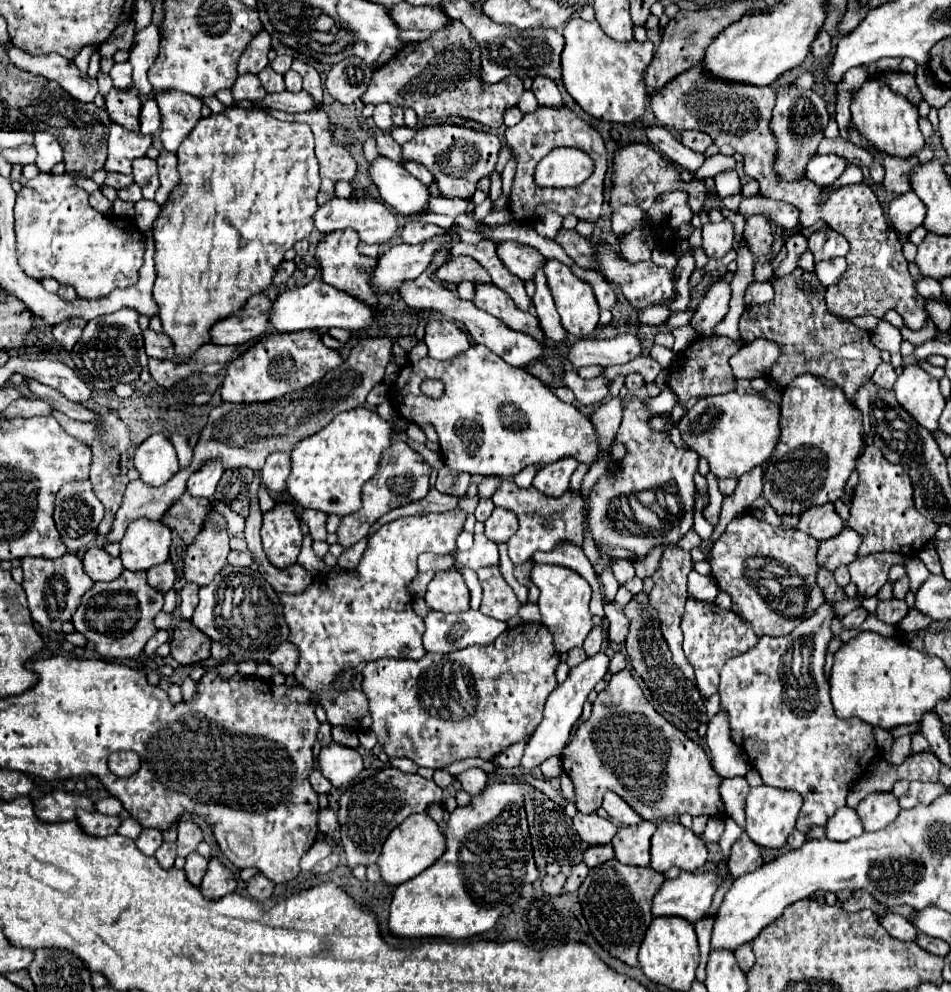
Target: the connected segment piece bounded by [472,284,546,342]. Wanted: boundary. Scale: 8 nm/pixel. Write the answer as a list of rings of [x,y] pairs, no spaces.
[[[474,284],[474,298],[472,302],[480,308],[486,310],[488,314],[500,318],[506,326],[510,326],[512,330],[520,330],[526,334],[532,334],[534,338],[540,338],[540,342],[544,342],[544,332],[538,324],[538,318],[530,312],[520,310],[512,298],[508,298],[508,294],[504,294],[500,288],[492,286],[492,284]]]

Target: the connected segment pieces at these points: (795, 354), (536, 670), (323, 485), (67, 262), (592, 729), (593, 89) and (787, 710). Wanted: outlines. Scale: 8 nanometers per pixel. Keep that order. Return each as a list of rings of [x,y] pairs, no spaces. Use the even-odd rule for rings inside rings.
[[[796,268],[788,276],[772,278],[776,296],[760,306],[746,308],[740,318],[740,336],[746,342],[754,338],[776,340],[782,346],[782,356],[772,366],[768,376],[778,380],[784,388],[798,374],[816,374],[840,384],[852,400],[856,388],[864,378],[872,376],[882,362],[880,350],[870,342],[870,334],[858,330],[848,318],[840,318],[826,308],[826,288],[822,288],[814,272]]]
[[[520,624],[506,630],[488,646],[468,646],[452,654],[426,654],[420,660],[376,660],[362,670],[362,690],[370,702],[372,730],[388,758],[410,758],[418,766],[446,768],[464,758],[496,758],[510,744],[532,734],[542,722],[548,694],[556,688],[554,670],[560,656],[546,626]]]
[[[362,406],[356,410],[348,410],[344,414],[336,414],[328,426],[324,426],[322,430],[304,438],[302,442],[294,446],[292,464],[290,464],[292,472],[288,476],[286,490],[302,508],[314,508],[314,510],[322,510],[326,514],[338,514],[338,516],[352,514],[360,508],[362,484],[376,474],[382,454],[384,450],[390,448],[390,444],[392,444],[392,426],[384,422],[374,410]]]
[[[40,174],[34,180],[28,180],[16,196],[14,216],[16,216],[14,230],[16,230],[18,264],[28,276],[34,276],[36,280],[52,276],[60,284],[72,286],[82,298],[88,300],[104,298],[112,290],[128,288],[138,280],[138,270],[144,262],[142,260],[144,238],[136,228],[136,224],[128,218],[96,212],[88,204],[88,194],[82,188],[78,188],[74,180],[68,178],[66,174],[62,176]]]
[[[622,670],[612,676],[606,688],[600,694],[618,694],[618,712],[602,702],[596,702],[592,708],[592,716],[578,726],[572,742],[562,752],[562,766],[564,772],[570,776],[576,788],[576,806],[584,814],[596,812],[600,808],[602,796],[610,790],[624,798],[636,814],[646,820],[666,820],[678,818],[680,814],[688,812],[690,816],[708,816],[708,818],[726,818],[724,802],[720,798],[720,780],[722,776],[714,772],[704,748],[690,740],[684,732],[672,726],[664,716],[660,716],[654,706],[644,696],[640,682],[634,678],[630,670]]]
[[[572,18],[564,28],[564,52],[562,52],[562,80],[570,96],[598,120],[628,124],[644,114],[646,90],[642,84],[642,72],[654,56],[652,42],[612,42],[596,20],[586,22]]]
[[[824,600],[824,604],[806,618],[786,636],[780,638],[760,638],[754,648],[738,654],[726,662],[720,672],[720,704],[728,710],[732,740],[740,744],[750,756],[752,766],[760,772],[764,784],[776,788],[790,788],[802,794],[804,806],[796,828],[806,832],[812,824],[824,826],[838,808],[846,806],[846,796],[854,780],[858,780],[868,768],[870,760],[876,756],[876,740],[872,726],[860,718],[838,718],[832,710],[828,696],[828,680],[824,676],[824,656],[828,642],[832,640],[830,622],[838,618],[834,604]]]

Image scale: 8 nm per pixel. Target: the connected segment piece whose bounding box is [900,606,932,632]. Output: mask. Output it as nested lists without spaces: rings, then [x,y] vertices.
[[[912,606],[910,612],[908,612],[908,616],[900,622],[900,628],[902,628],[904,632],[914,632],[914,630],[928,628],[930,622],[932,622],[932,620],[930,620],[926,614],[920,614],[920,610],[918,610],[916,606]]]

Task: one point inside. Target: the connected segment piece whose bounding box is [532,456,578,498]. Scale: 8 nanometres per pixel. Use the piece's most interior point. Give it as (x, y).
(553, 479)

